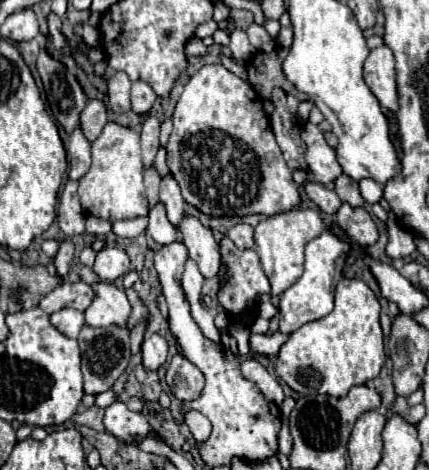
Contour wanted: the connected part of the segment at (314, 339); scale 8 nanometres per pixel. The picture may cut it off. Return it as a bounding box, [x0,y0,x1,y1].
[276,279,386,397]

